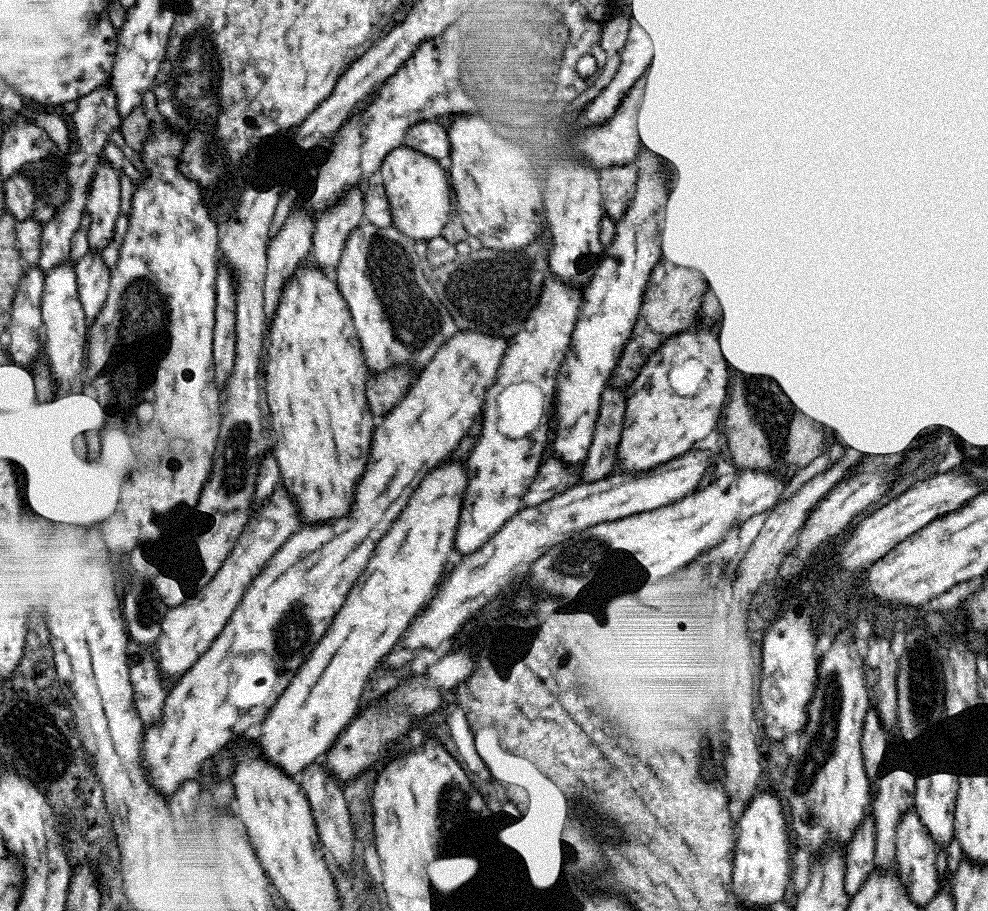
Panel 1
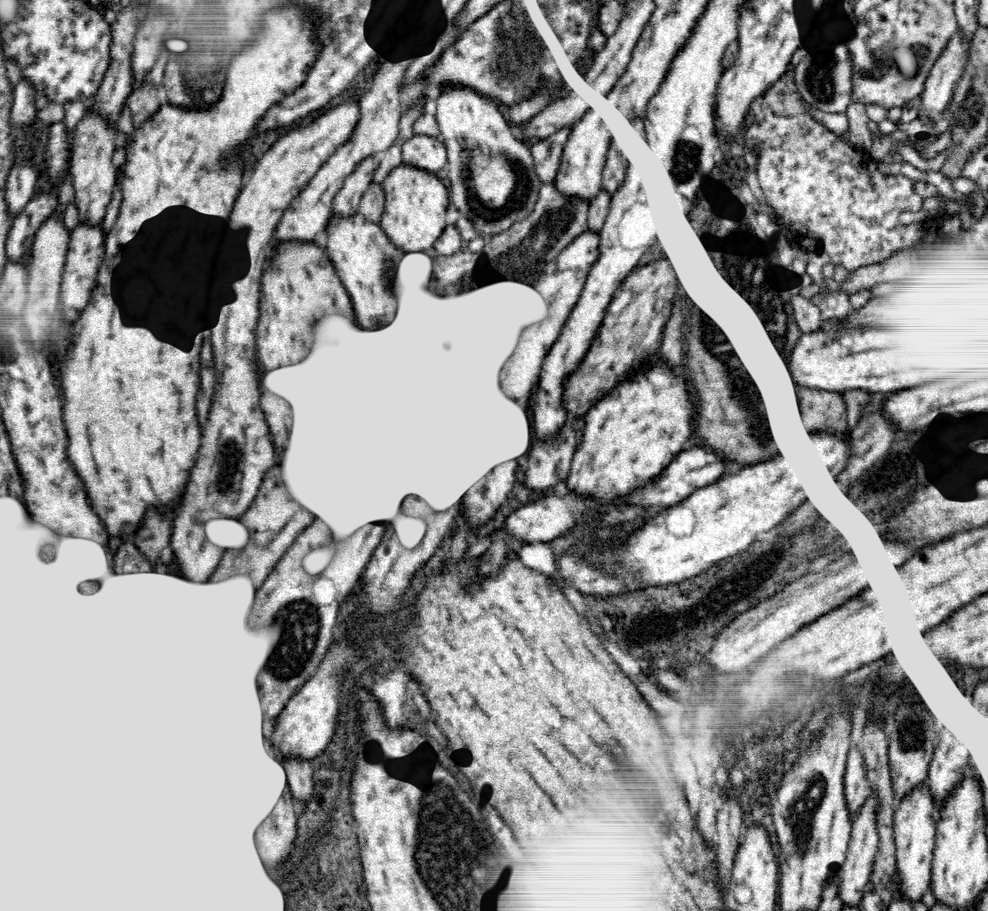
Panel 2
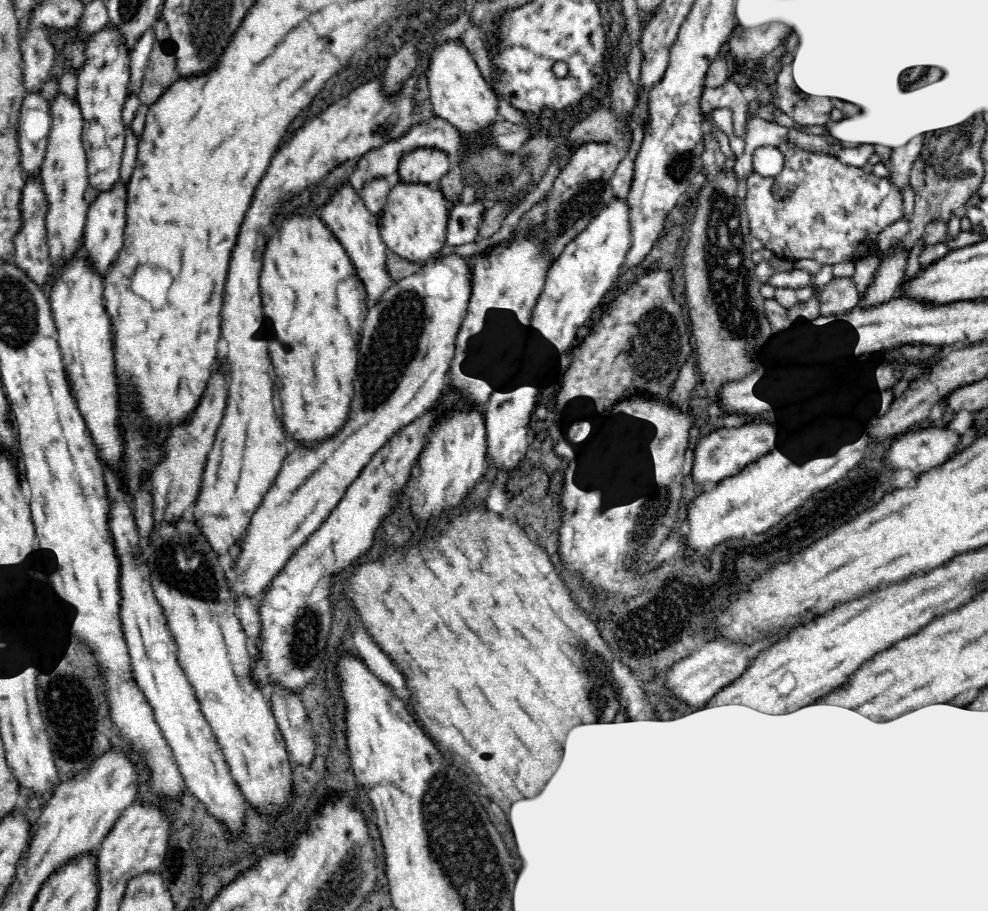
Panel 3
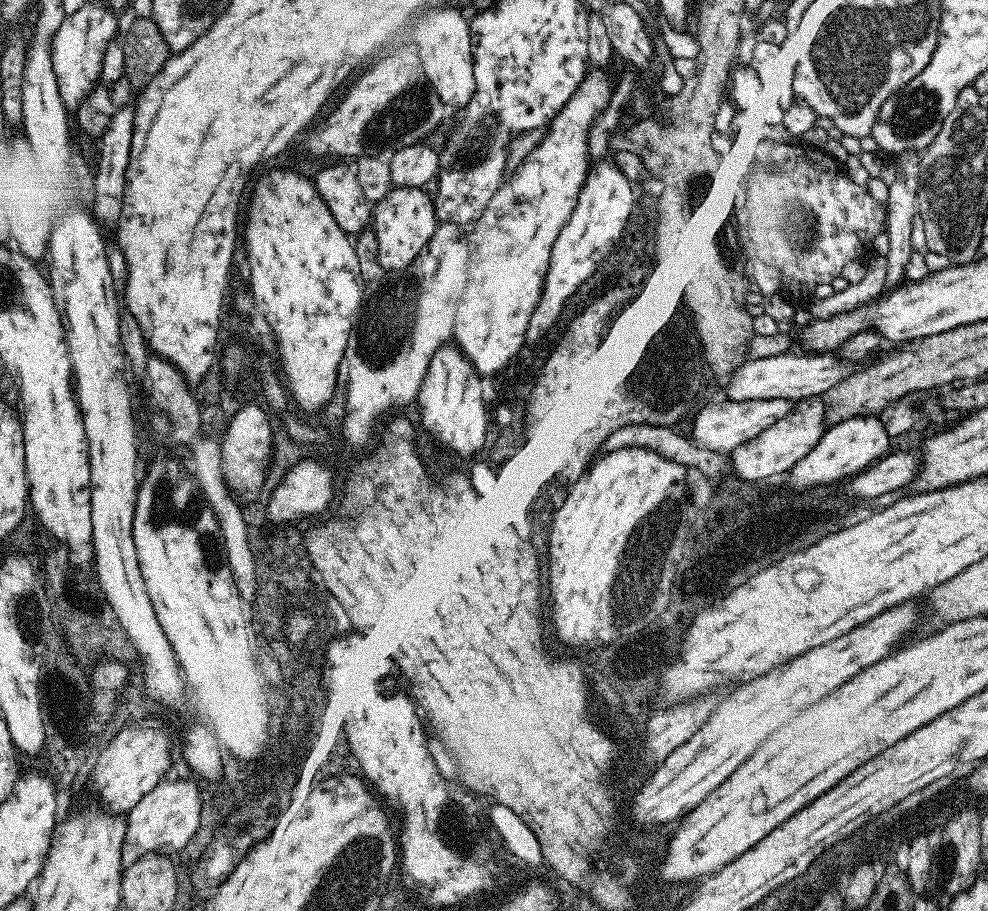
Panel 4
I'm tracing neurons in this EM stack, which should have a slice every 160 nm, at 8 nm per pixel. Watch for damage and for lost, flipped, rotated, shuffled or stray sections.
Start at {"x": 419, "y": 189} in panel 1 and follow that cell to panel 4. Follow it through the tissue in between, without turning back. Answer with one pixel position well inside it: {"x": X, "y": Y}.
{"x": 405, "y": 221}

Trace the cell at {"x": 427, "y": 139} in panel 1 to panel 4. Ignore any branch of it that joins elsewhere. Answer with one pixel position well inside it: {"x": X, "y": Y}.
{"x": 411, "y": 167}

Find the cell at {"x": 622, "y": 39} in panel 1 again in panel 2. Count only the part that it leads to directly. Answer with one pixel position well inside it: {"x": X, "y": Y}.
{"x": 547, "y": 154}

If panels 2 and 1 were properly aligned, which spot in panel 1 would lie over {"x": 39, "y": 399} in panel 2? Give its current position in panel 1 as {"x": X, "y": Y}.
{"x": 68, "y": 376}

